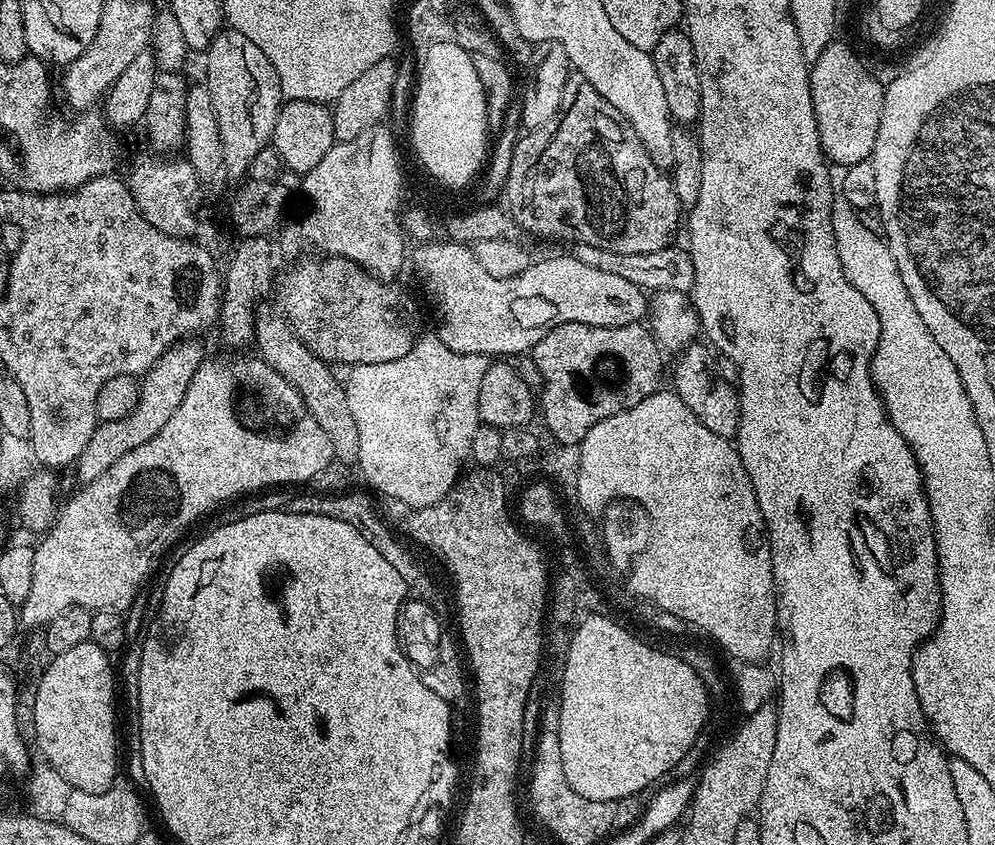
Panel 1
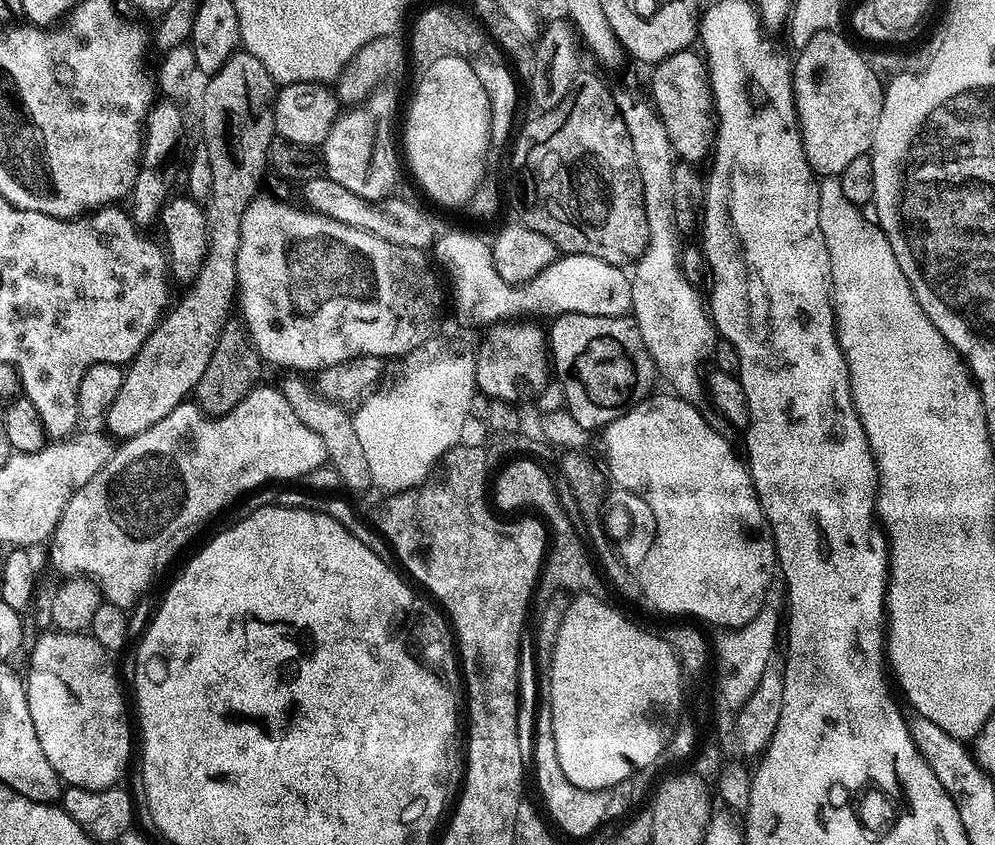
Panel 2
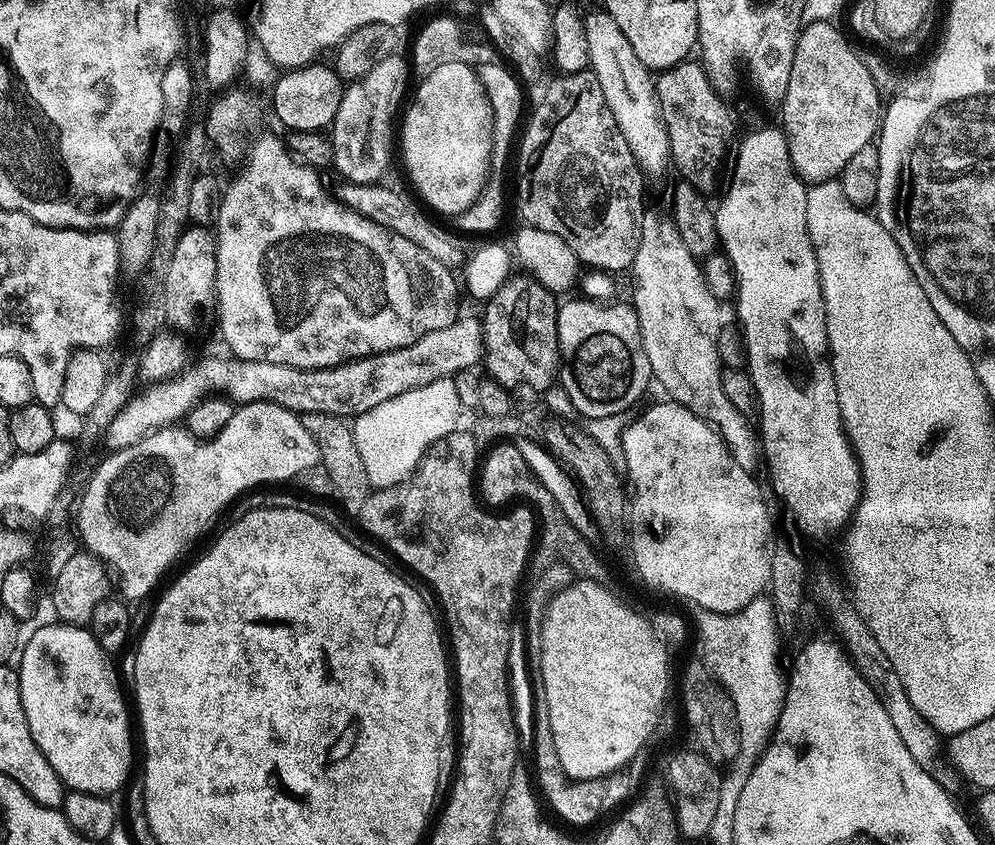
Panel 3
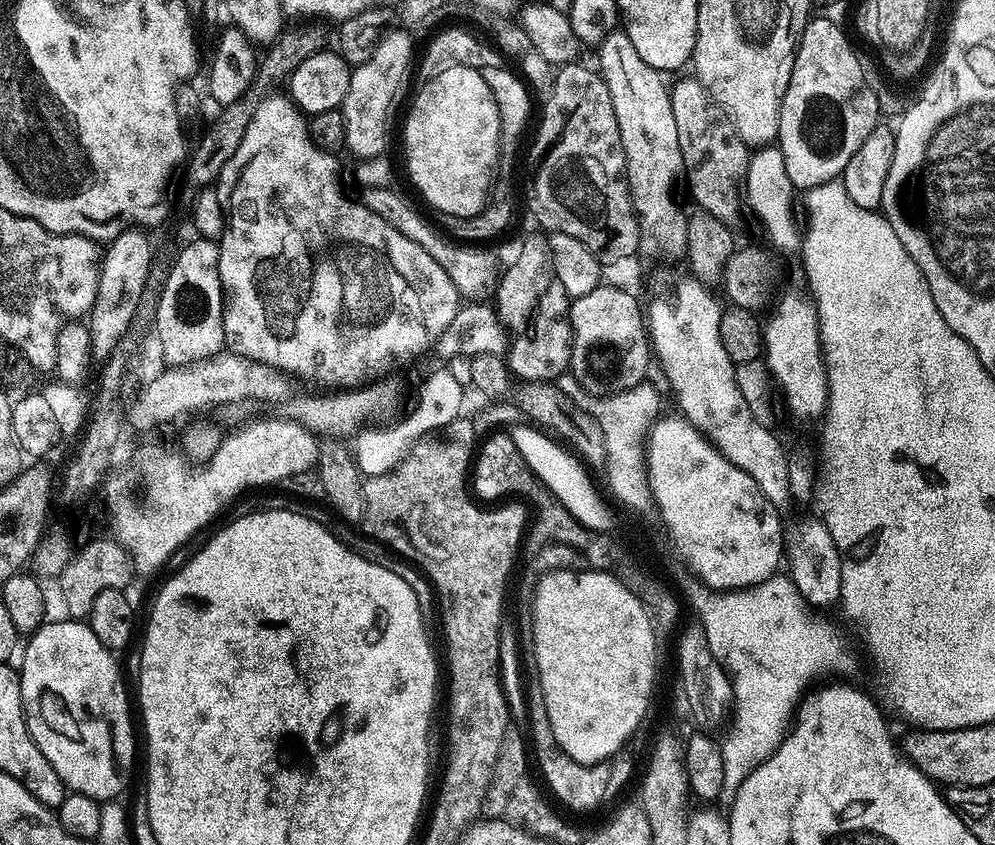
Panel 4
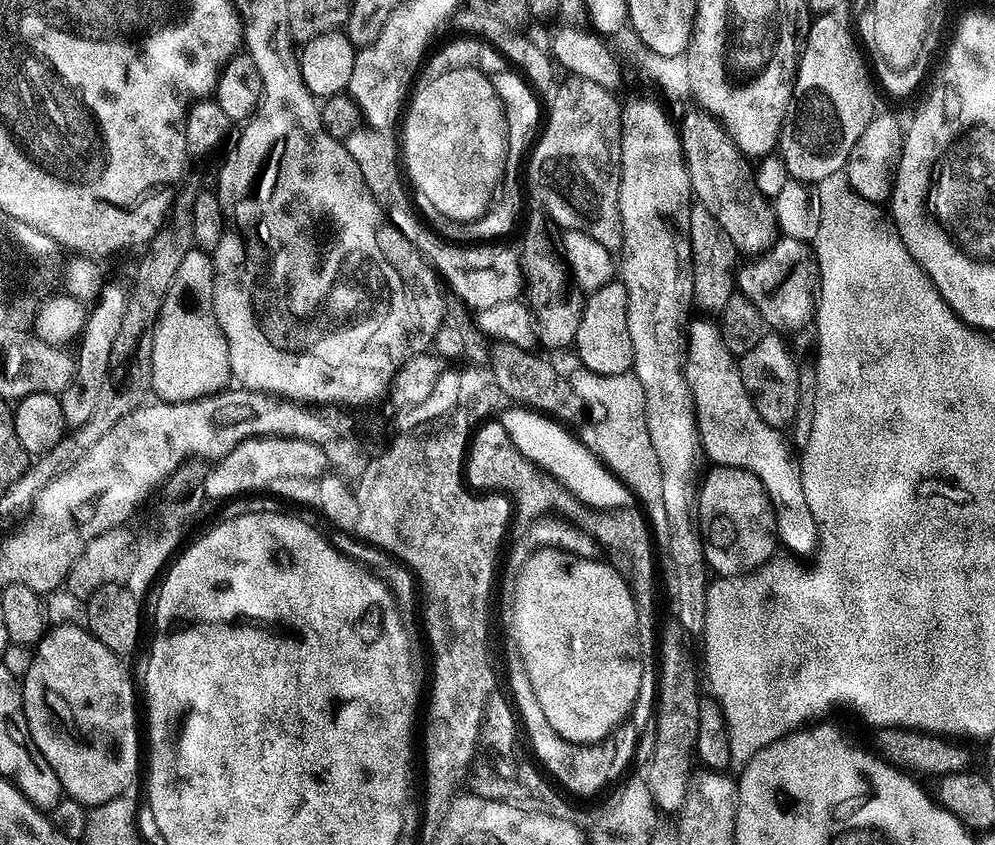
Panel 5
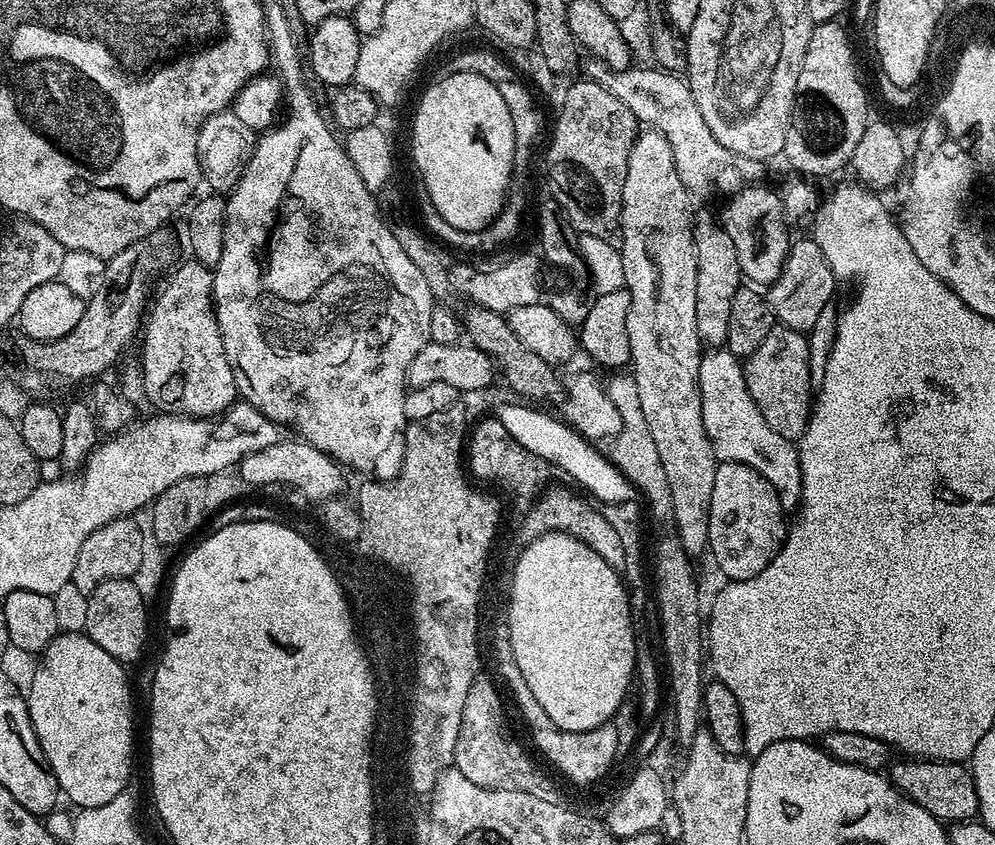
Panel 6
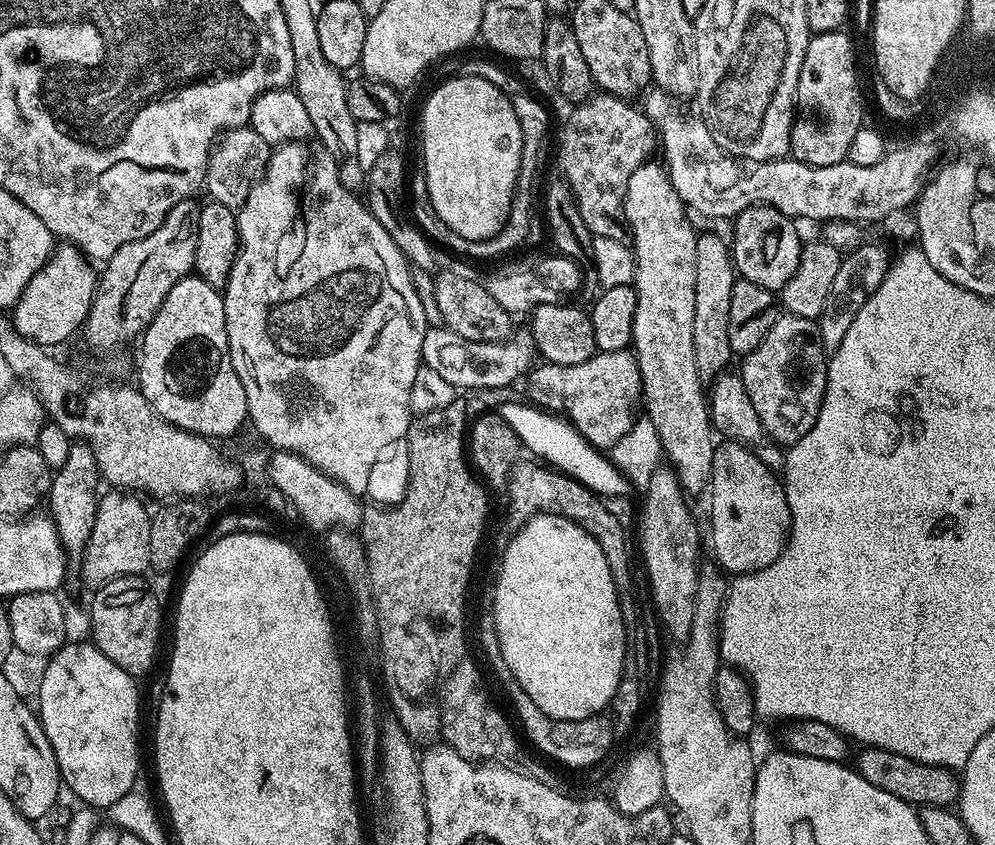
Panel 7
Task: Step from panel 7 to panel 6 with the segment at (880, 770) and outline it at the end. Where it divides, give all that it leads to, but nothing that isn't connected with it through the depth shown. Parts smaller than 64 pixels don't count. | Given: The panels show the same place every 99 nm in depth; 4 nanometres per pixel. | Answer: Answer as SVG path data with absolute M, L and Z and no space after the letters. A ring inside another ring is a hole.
M927 758L900 759L904 760L898 761L896 765L893 763L887 769L888 779L907 800L922 806L933 818L941 822L968 822L979 813L976 784L972 781L971 771L963 763Z

